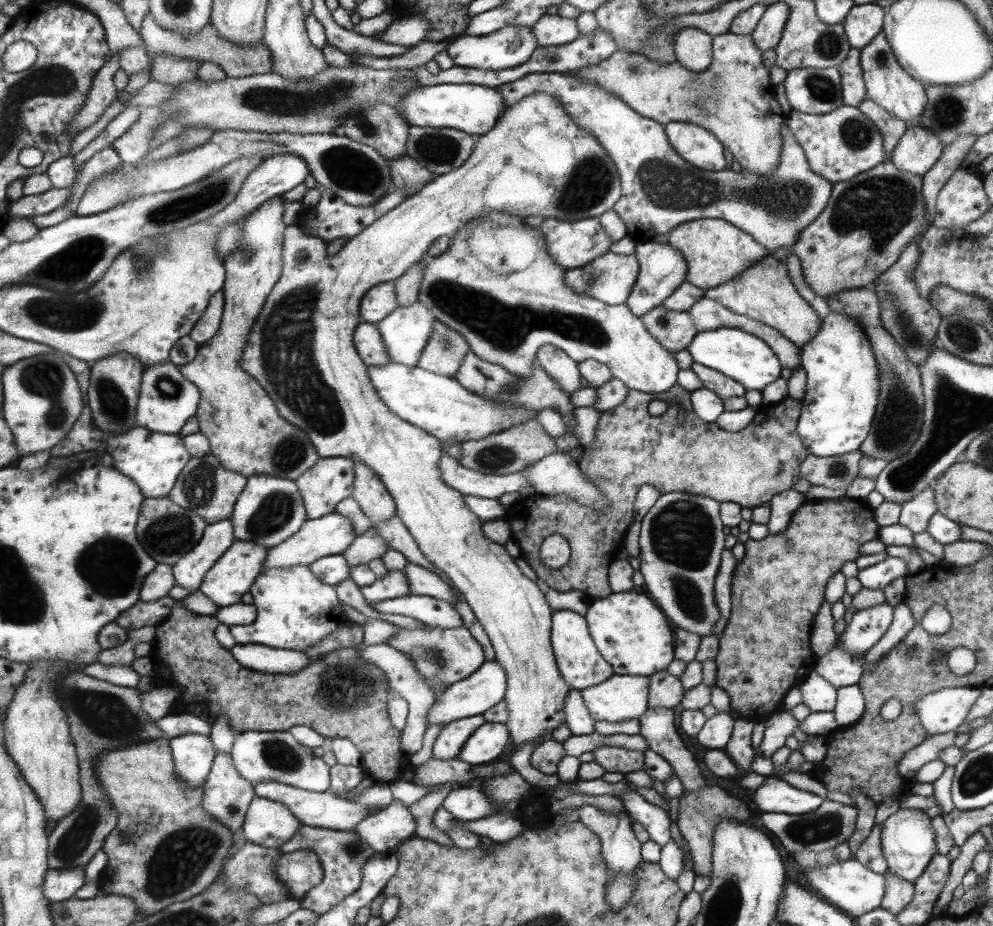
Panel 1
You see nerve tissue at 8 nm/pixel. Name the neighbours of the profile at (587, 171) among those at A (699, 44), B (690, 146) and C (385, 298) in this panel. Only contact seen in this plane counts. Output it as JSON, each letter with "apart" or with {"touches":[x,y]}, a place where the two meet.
{"A":"apart","B":"apart","C":{"touches":[366,293]}}

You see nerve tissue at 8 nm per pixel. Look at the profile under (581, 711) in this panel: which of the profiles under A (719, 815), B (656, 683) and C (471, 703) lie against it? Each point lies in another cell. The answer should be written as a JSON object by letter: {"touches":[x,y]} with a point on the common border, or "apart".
{"A":"apart","B":"apart","C":"apart"}

